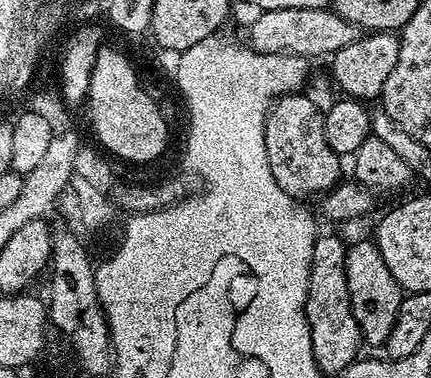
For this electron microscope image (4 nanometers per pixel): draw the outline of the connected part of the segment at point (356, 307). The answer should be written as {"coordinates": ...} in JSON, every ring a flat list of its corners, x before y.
{"coordinates":[[372,238,361,239,358,243,350,242,345,253,347,265,347,289,351,297,351,313,355,313,355,321,361,330,362,340,373,347,380,348,391,337,391,329,395,325,395,319,399,317,399,305,403,298,400,285,391,277,391,269,383,261,383,253,379,253,376,242]]}

